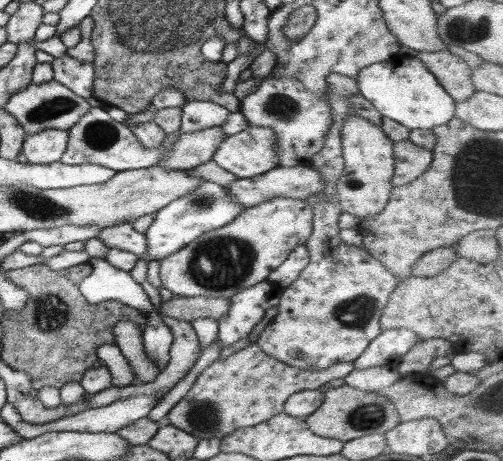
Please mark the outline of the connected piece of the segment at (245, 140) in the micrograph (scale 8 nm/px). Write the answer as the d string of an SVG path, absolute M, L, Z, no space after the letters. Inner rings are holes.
M249 125L245 130L227 136L213 154L213 160L227 172L238 178L251 178L264 174L280 166L278 159L278 142L272 128Z

